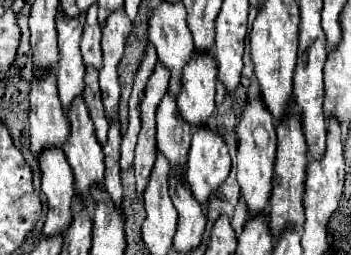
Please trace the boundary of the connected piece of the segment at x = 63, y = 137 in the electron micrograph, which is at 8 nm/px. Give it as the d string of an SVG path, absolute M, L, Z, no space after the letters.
M49 71L41 75L31 87L31 153L37 159L39 153L47 147L65 145L71 127L67 125L65 111L57 97L57 79Z

